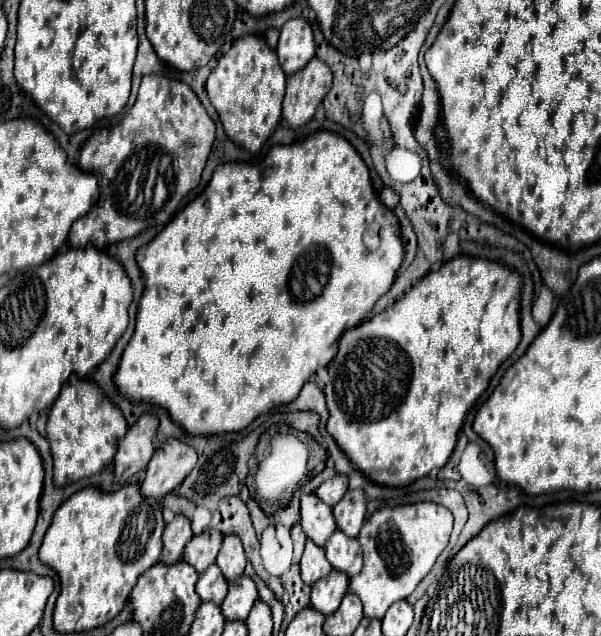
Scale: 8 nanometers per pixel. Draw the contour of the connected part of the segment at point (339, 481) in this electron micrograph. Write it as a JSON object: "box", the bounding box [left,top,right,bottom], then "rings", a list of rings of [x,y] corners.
{"box":[315,475,347,507],"rings":[[[335,475],[335,477],[327,479],[325,483],[321,483],[319,489],[315,491],[315,495],[329,507],[335,507],[341,501],[341,497],[345,495],[345,491],[347,491],[347,475]]]}

